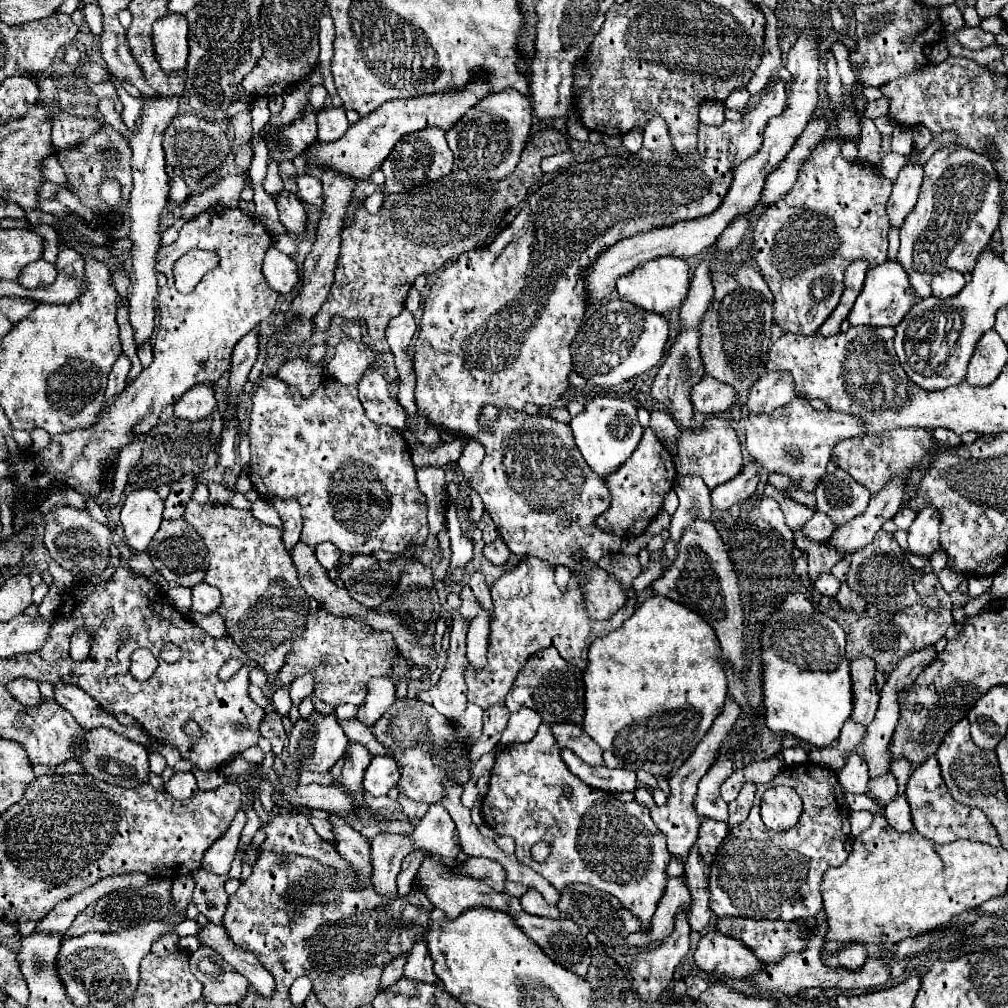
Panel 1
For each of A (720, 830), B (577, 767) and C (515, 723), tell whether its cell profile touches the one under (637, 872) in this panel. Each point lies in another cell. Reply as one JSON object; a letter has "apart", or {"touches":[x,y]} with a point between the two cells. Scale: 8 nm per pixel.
{"A":"apart","B":{"touches":[579,777]},"C":{"touches":[523,741]}}

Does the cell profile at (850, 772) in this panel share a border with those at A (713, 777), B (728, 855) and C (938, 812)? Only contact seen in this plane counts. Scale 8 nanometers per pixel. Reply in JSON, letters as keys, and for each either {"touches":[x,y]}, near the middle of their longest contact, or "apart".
{"A":"apart","B":{"touches":[840,784]},"C":"apart"}

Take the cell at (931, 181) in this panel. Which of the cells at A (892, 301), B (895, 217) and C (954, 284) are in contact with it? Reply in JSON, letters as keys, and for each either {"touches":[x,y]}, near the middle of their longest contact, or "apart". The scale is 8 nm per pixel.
{"A":{"touches":[907,279]},"B":{"touches":[917,198]},"C":{"touches":[943,272]}}

